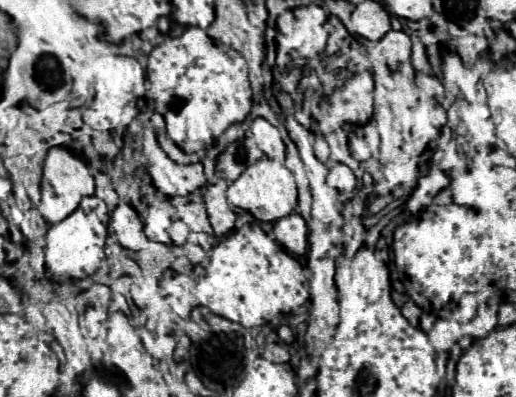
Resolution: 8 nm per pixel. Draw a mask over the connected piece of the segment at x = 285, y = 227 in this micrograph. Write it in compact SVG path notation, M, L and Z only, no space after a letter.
M292 213L288 217L282 217L280 221L274 223L274 235L276 239L296 255L304 255L308 251L308 241L306 241L306 221L300 213Z

